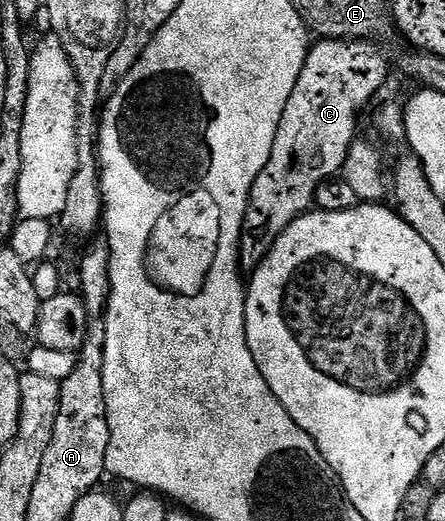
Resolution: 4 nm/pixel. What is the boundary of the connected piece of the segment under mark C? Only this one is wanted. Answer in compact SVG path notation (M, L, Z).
M319 39L312 44L301 75L289 97L283 112L279 131L275 136L271 159L251 189L249 206L249 241L258 255L266 254L271 244L289 226L315 205L315 193L323 181L330 181L347 162L351 146L356 144L355 128L359 125L359 112L375 97L375 92L387 81L387 61L378 49L378 44L369 41L328 41Z

